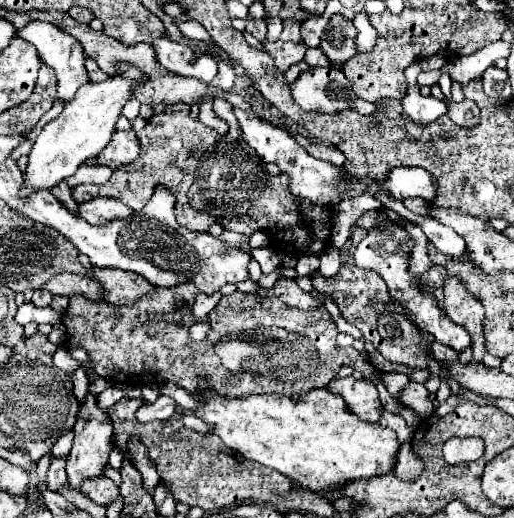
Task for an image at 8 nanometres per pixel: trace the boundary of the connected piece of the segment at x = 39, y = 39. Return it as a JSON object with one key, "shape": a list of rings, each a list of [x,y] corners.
{"shape":[[[31,22],[31,24],[27,24],[27,26],[25,26],[21,32],[17,32],[17,34],[19,34],[23,40],[31,42],[31,44],[39,50],[41,60],[43,60],[49,68],[55,70],[55,76],[57,76],[57,98],[59,98],[59,100],[69,102],[69,100],[75,96],[75,92],[77,92],[83,84],[87,84],[85,56],[83,56],[83,52],[81,52],[81,44],[79,44],[73,36],[61,32],[59,28],[55,28],[53,24],[47,24],[47,22]]]}

